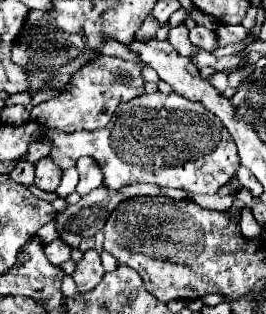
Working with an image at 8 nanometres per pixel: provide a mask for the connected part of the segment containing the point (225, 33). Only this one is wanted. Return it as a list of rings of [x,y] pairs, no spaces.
[[[237,24],[237,26],[219,26],[217,30],[217,42],[219,46],[229,46],[229,44],[239,44],[247,38],[247,30]]]

